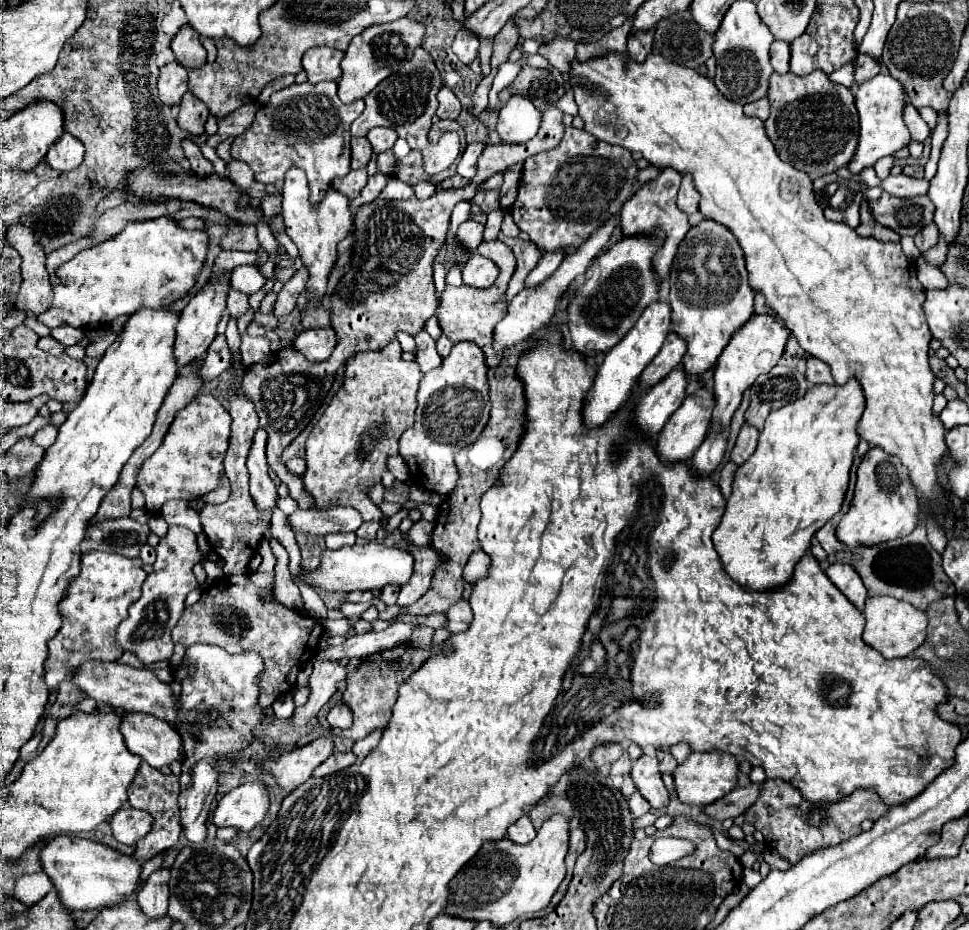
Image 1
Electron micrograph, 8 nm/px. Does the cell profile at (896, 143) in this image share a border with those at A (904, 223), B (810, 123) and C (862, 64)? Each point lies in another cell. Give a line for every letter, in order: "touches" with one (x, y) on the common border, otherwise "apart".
A: apart
B: touches (857, 127)
C: touches (868, 79)

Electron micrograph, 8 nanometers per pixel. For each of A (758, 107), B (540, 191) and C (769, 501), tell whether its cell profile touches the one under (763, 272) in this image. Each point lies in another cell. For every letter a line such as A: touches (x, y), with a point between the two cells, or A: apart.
A: touches (751, 115)
B: touches (605, 141)
C: touches (863, 396)

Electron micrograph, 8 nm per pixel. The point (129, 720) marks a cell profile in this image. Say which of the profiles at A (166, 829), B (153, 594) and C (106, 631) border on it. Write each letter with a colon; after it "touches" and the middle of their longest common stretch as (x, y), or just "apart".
A: touches (150, 765)
B: apart
C: apart

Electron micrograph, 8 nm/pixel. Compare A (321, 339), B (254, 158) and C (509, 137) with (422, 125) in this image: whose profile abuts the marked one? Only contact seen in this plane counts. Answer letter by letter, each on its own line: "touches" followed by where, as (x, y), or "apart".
A: apart
B: touches (356, 118)
C: apart

